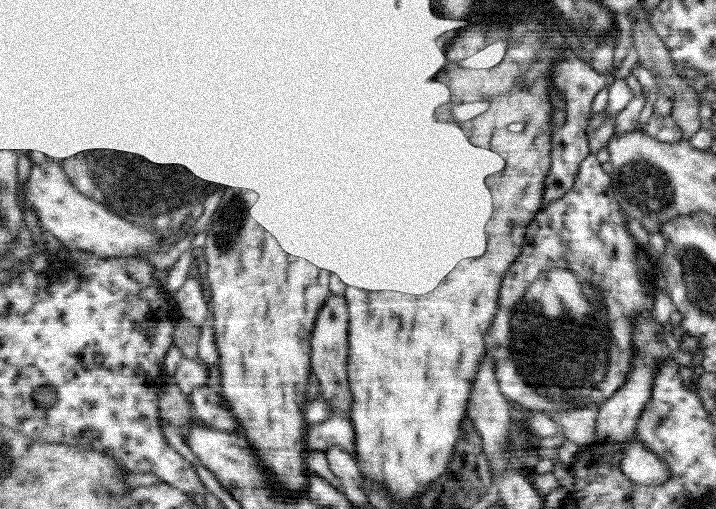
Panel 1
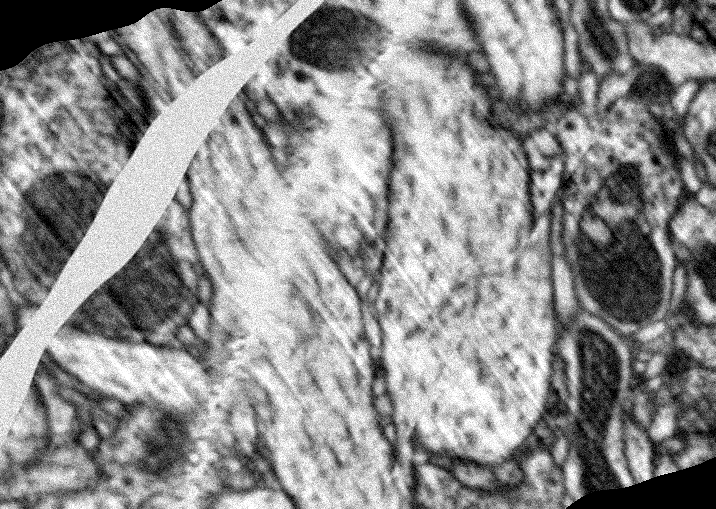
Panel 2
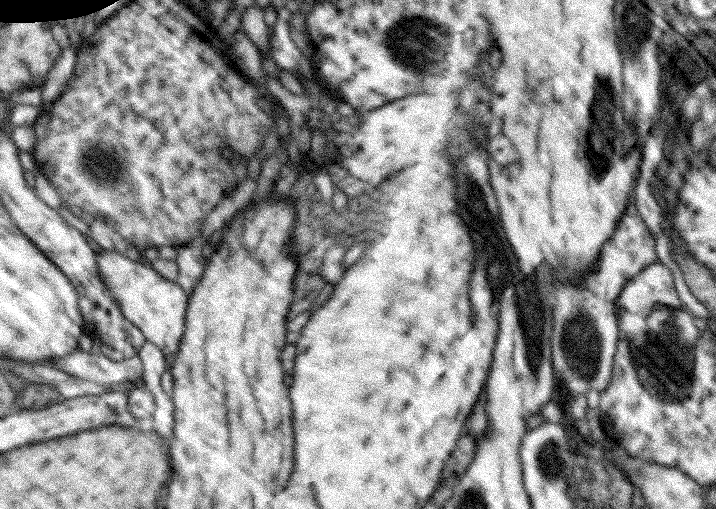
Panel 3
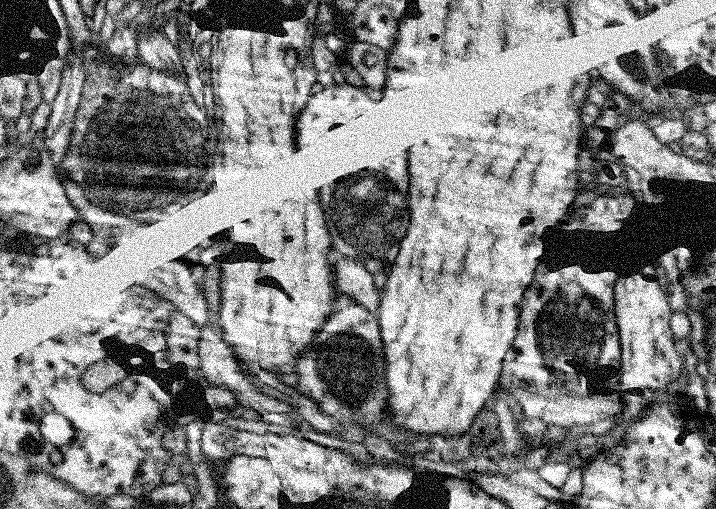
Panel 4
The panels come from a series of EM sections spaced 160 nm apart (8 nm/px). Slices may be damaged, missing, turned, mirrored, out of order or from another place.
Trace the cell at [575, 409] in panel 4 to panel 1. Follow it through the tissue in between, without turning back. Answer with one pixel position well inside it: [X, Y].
[580, 425]

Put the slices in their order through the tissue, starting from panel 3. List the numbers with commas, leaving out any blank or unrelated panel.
3, 2, 1, 4

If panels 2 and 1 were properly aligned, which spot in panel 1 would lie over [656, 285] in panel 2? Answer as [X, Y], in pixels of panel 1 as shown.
[591, 387]

